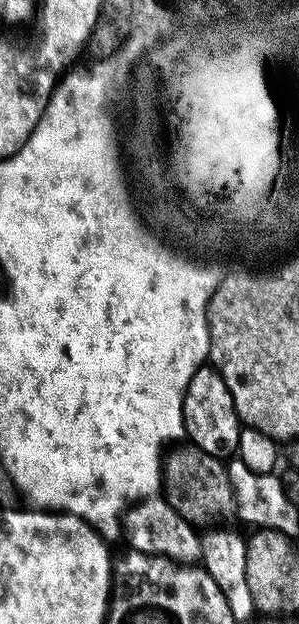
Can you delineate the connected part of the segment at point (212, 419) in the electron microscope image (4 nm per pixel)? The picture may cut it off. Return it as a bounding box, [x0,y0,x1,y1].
[183,365,243,461]

